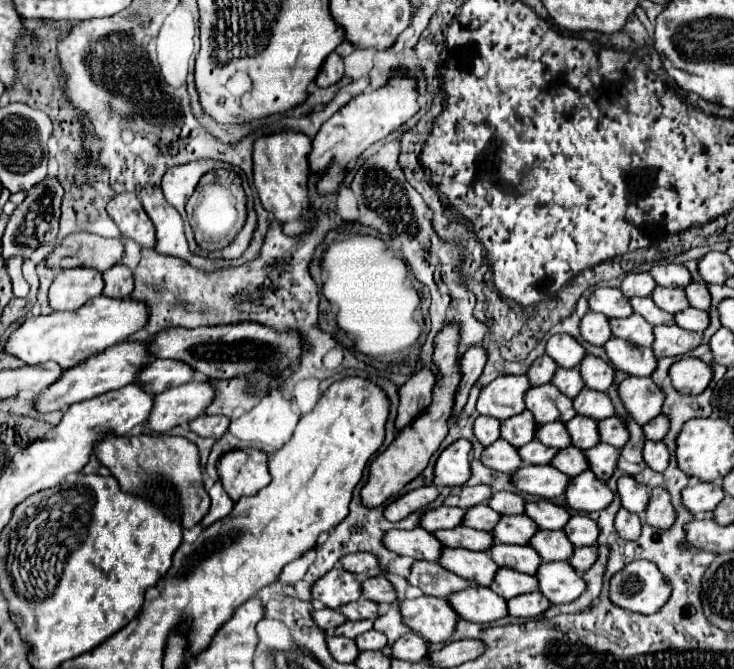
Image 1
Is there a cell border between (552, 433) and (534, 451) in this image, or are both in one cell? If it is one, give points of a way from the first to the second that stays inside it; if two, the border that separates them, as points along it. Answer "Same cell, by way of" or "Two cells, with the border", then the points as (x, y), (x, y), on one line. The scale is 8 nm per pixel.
Two cells, with the border (536, 438), (538, 441), (544, 443), (544, 445), (559, 450)

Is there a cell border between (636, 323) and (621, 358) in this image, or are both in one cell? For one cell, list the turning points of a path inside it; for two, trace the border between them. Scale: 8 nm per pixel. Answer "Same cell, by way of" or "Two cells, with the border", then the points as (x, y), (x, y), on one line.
Two cells, with the border (613, 336), (619, 337), (621, 340), (630, 341), (630, 343), (638, 345), (638, 347), (651, 348)

